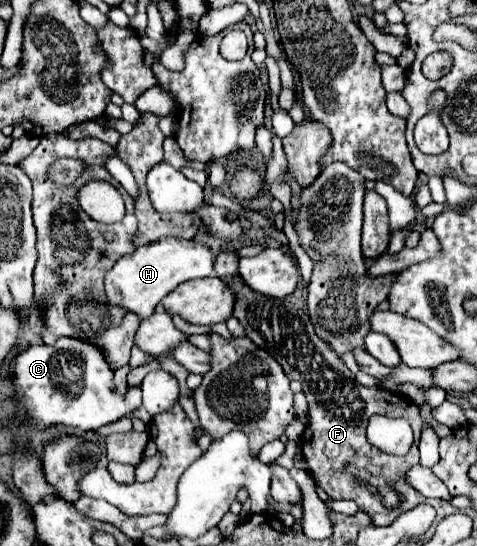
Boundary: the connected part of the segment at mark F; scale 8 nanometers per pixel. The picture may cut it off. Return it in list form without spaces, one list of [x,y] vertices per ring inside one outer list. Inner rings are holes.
[[[221,252],[215,260],[215,274],[227,282],[227,276],[233,276],[229,288],[235,292],[235,308],[233,316],[241,322],[245,328],[245,334],[263,350],[267,350],[285,370],[289,380],[299,380],[303,384],[303,392],[309,402],[309,424],[299,438],[301,452],[305,462],[309,464],[309,470],[313,472],[317,484],[335,500],[355,500],[359,510],[367,512],[373,520],[375,526],[389,526],[393,524],[403,510],[413,510],[417,504],[429,504],[437,510],[437,520],[435,524],[455,512],[461,512],[447,504],[445,500],[427,500],[423,494],[415,492],[407,484],[407,470],[419,462],[419,450],[417,450],[417,440],[421,434],[421,416],[419,408],[413,406],[413,402],[405,402],[403,396],[397,392],[385,390],[385,388],[367,388],[355,380],[355,374],[339,360],[339,356],[333,352],[333,348],[323,342],[315,326],[309,320],[309,314],[301,308],[297,308],[289,300],[277,300],[277,298],[267,298],[263,294],[251,292],[239,280],[237,272],[237,256],[235,252]],[[373,414],[385,414],[385,416],[395,416],[395,418],[407,418],[413,432],[415,432],[415,446],[407,452],[407,456],[397,458],[397,456],[387,456],[375,446],[371,446],[365,438],[365,428],[367,420]],[[365,482],[367,486],[373,488],[393,488],[401,504],[395,508],[387,508],[381,502],[381,496],[371,494],[367,488],[361,486]]]

